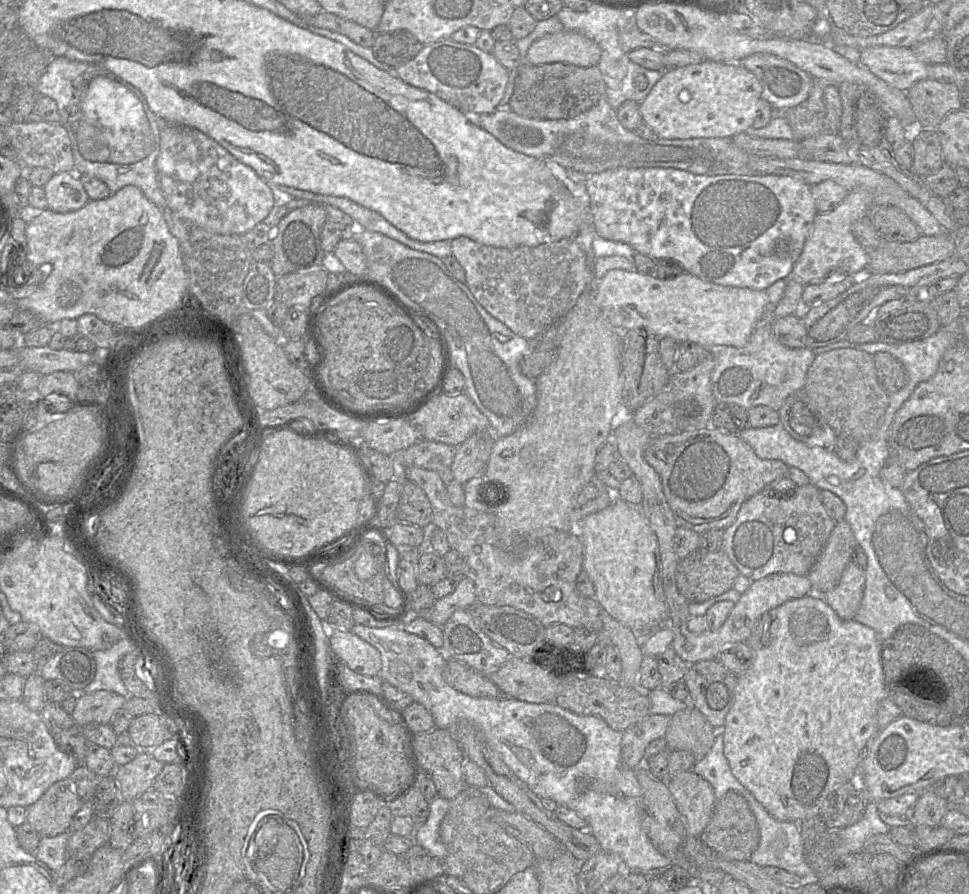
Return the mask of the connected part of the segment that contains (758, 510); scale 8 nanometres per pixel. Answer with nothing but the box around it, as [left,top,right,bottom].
[723,485,836,581]

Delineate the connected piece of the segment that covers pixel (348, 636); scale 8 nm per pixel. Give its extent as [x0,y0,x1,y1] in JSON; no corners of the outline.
[329,630,380,676]

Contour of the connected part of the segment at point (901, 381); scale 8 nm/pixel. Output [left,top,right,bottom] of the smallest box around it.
[873,352,908,395]

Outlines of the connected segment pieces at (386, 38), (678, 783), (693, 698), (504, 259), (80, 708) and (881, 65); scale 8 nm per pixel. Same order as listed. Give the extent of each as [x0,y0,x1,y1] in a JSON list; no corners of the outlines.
[[371,30,423,68],[666,771,716,837],[683,659,737,728],[450,236,593,339],[70,691,126,726],[858,47,928,92]]

